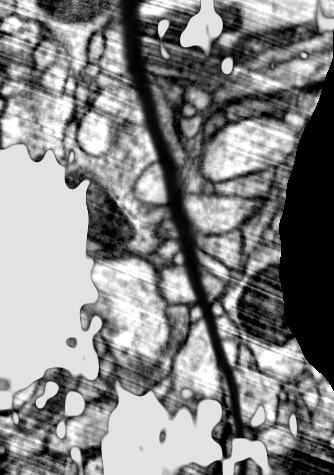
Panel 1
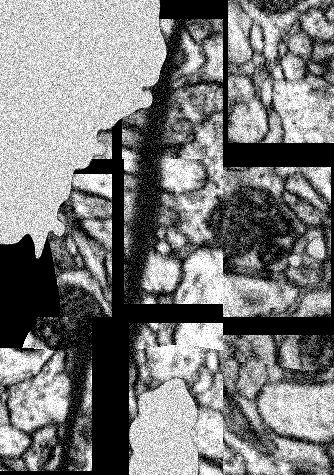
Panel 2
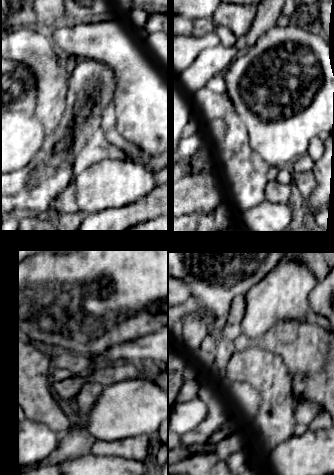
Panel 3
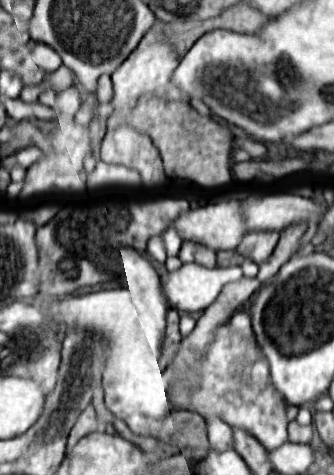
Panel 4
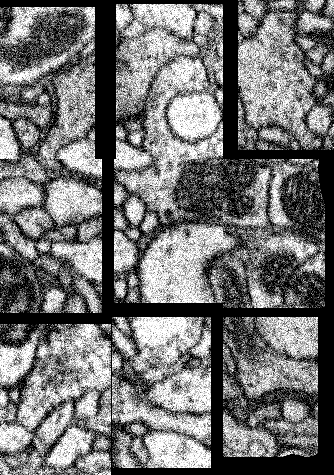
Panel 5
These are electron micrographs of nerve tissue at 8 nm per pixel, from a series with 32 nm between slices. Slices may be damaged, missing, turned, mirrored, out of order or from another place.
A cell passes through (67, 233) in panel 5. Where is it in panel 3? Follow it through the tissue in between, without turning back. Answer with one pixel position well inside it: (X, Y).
(203, 27)

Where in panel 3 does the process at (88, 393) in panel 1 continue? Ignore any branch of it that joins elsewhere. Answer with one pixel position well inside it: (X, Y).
(97, 150)

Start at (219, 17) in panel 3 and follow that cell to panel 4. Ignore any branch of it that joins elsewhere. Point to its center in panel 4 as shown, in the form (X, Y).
(260, 245)

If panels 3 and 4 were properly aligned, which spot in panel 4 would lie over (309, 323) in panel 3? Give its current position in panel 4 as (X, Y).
(172, 104)

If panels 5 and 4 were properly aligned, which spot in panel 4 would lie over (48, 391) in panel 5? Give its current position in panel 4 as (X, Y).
(256, 412)

